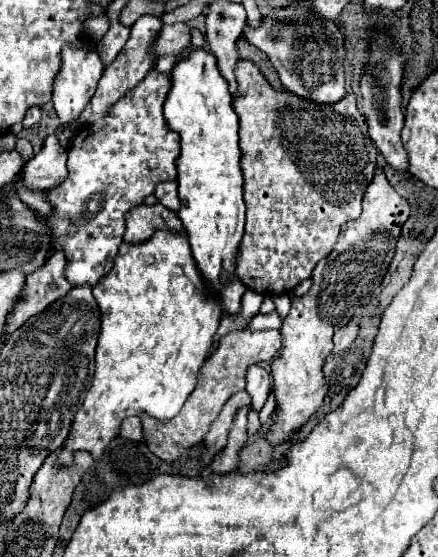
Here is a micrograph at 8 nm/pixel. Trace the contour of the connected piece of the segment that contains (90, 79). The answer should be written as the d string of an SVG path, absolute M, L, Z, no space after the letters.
M65 48L63 52L63 66L61 72L57 74L55 80L55 90L53 90L53 104L55 104L55 112L59 116L59 122L73 122L79 118L79 114L83 112L83 108L89 104L91 96L95 94L97 82L103 74L103 64L99 54L95 52L95 48Z

